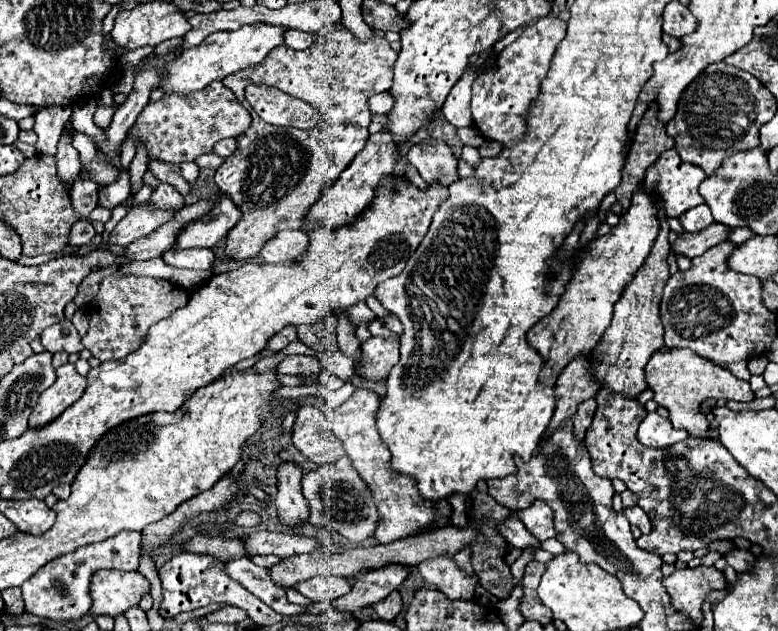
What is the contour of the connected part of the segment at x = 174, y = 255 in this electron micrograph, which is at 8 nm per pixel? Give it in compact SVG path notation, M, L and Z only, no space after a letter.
M183 249L183 251L167 251L163 261L177 269L211 269L215 253L211 249Z

